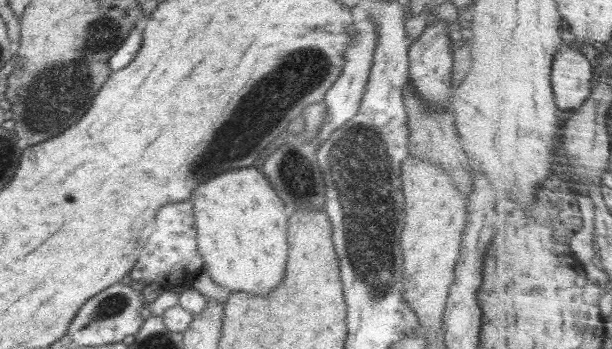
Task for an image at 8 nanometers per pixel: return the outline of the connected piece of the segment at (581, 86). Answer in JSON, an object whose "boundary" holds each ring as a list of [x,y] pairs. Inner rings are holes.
{"boundary":[[[564,45],[557,54],[553,85],[562,112],[574,112],[589,100],[596,87],[595,66],[580,50],[580,45]]]}

